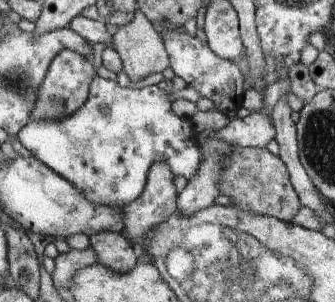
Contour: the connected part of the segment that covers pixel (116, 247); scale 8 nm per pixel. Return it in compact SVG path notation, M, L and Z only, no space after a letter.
M102 231L89 236L90 244L99 255L99 263L120 273L135 268L140 252L123 234Z

